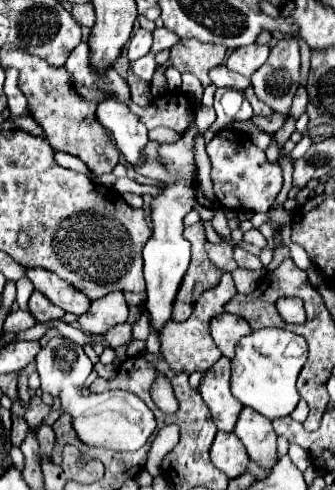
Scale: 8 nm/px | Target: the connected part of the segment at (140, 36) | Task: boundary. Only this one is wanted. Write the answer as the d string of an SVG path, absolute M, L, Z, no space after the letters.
M138 29L128 43L128 59L134 61L144 57L150 51L150 47L152 47L152 33L146 29Z

